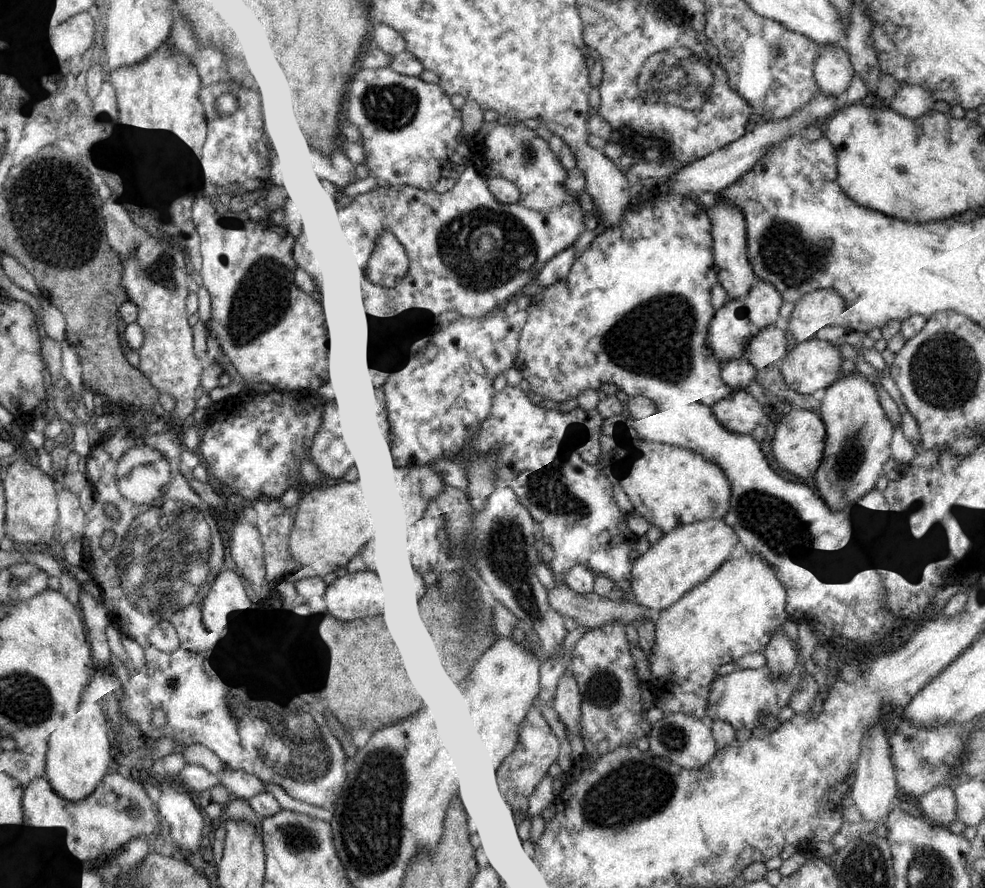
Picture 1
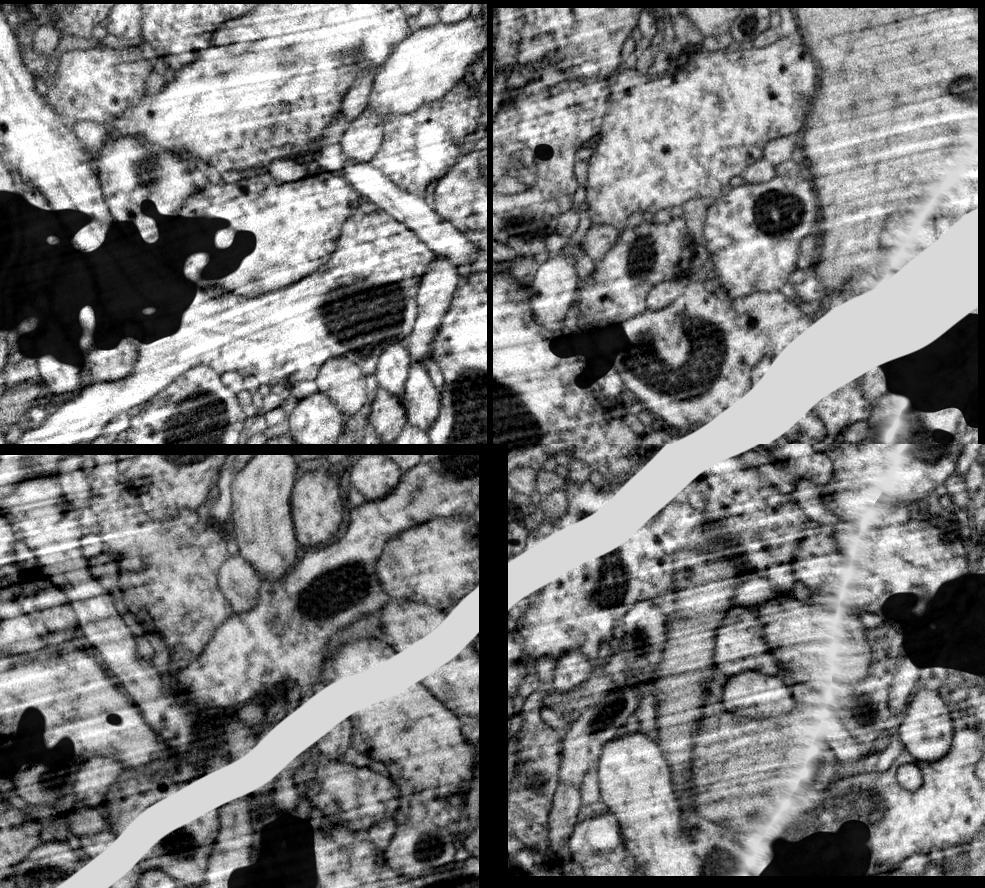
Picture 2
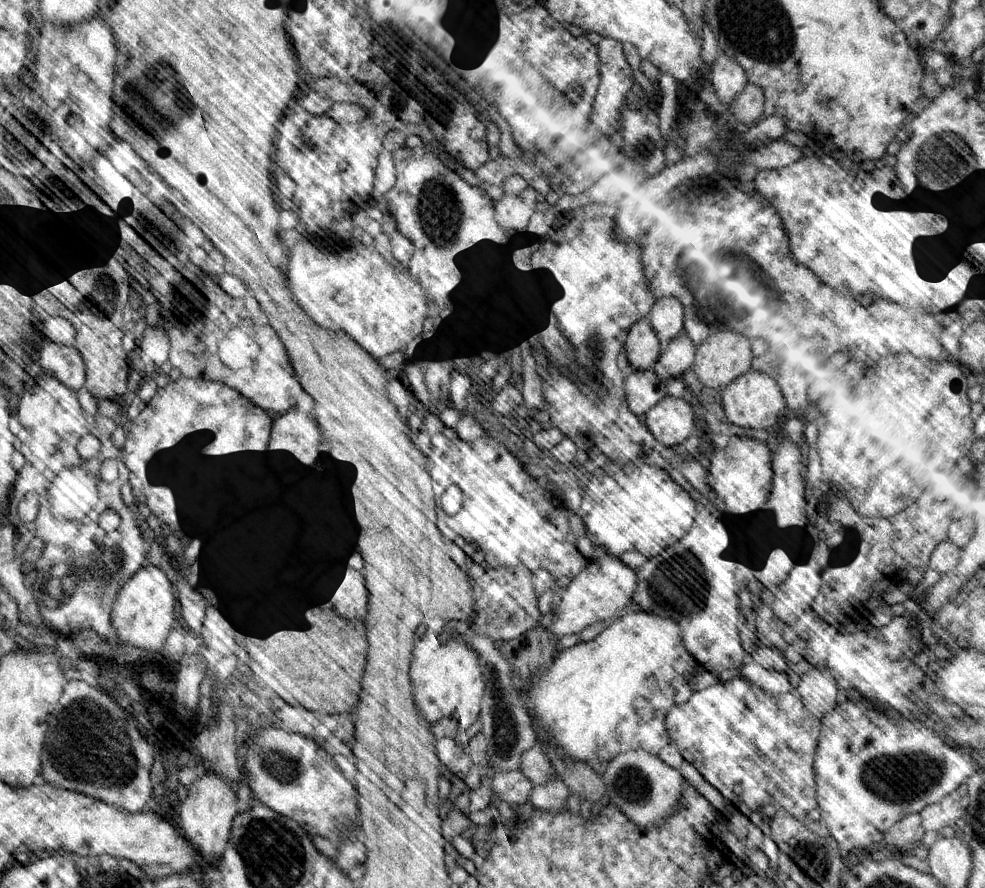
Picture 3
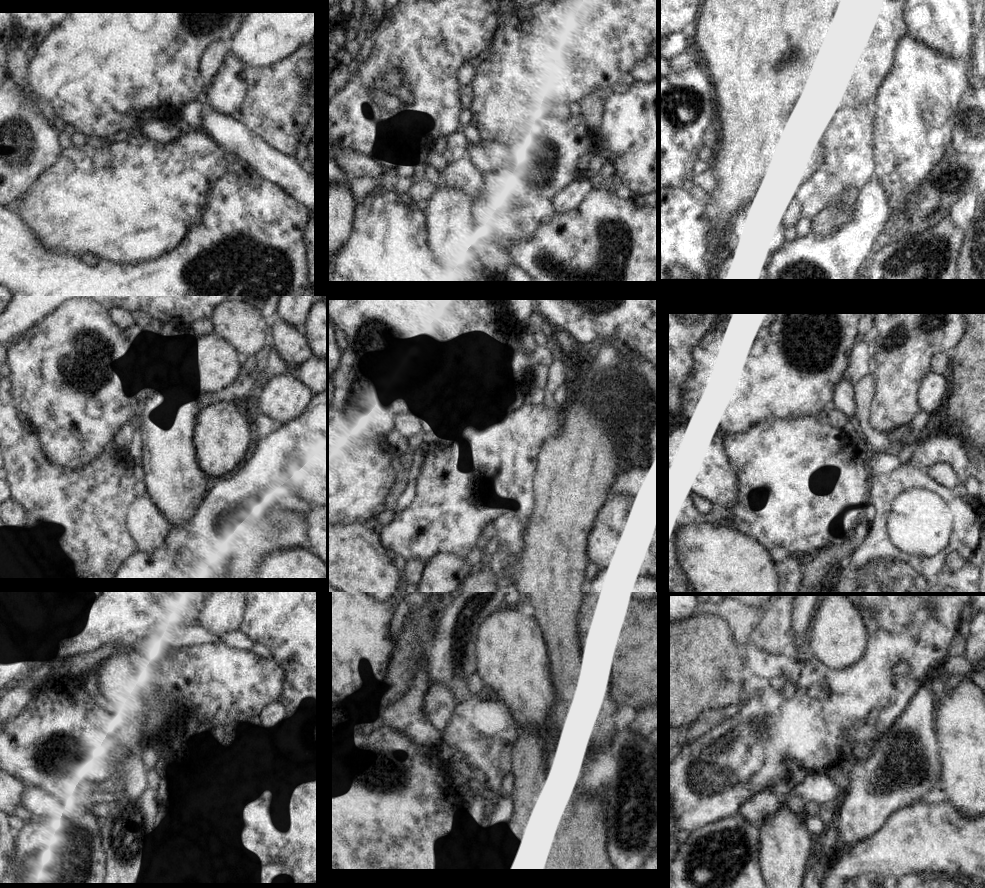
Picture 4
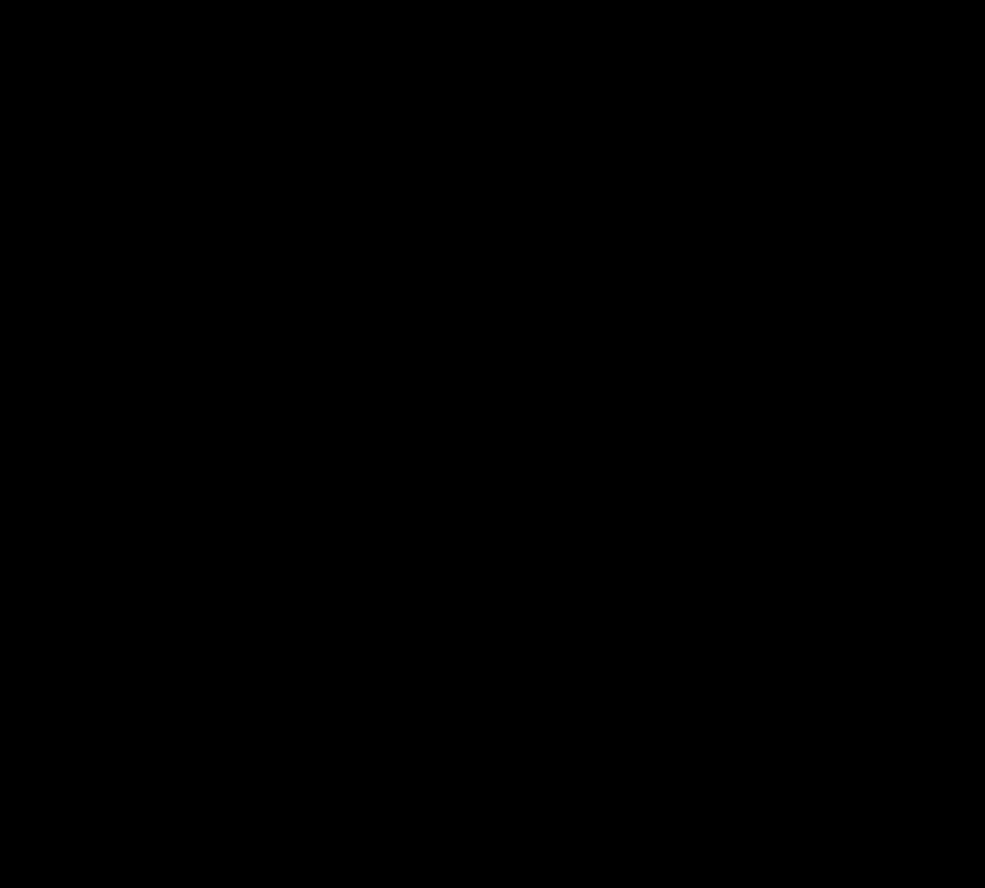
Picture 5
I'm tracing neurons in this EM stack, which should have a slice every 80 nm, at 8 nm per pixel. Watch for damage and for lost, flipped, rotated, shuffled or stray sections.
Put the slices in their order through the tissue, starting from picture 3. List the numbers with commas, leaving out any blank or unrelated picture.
3, 4, 2, 1

